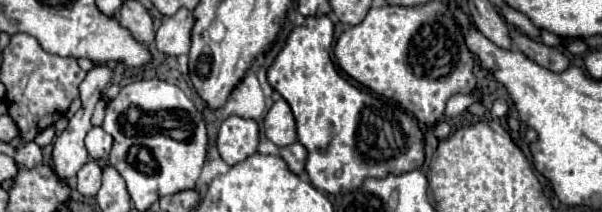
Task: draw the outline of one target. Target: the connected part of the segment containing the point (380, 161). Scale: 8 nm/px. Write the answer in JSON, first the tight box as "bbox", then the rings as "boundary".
{"bbox":[267,16,425,196],"boundary":[[[327,16],[305,18],[305,24],[289,34],[285,48],[267,70],[269,84],[287,100],[295,114],[297,140],[309,154],[305,170],[313,186],[333,196],[345,196],[349,190],[357,190],[365,178],[385,178],[389,174],[403,174],[421,168],[425,160],[425,136],[413,114],[393,100],[381,98],[343,80],[335,70],[329,50],[333,50],[333,22]]]}

